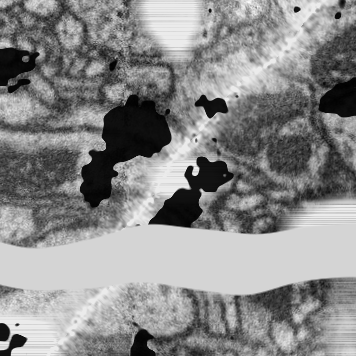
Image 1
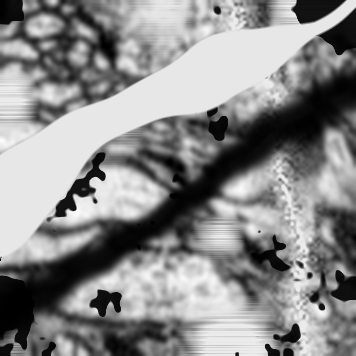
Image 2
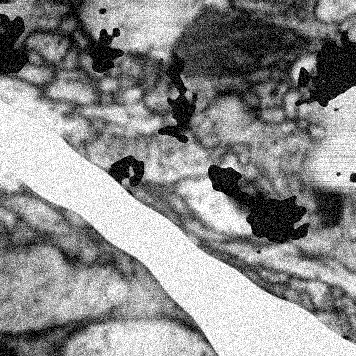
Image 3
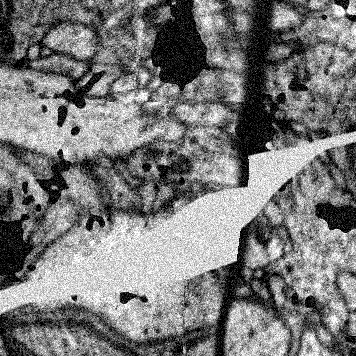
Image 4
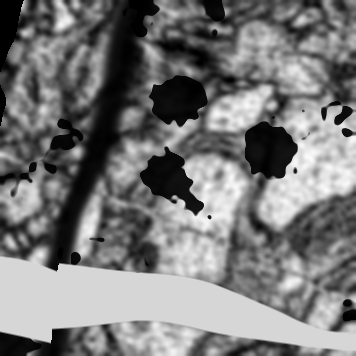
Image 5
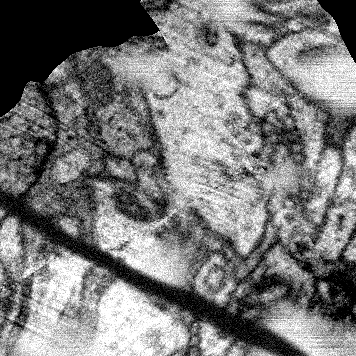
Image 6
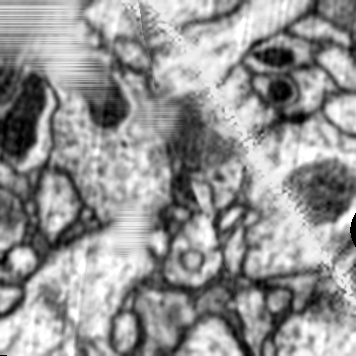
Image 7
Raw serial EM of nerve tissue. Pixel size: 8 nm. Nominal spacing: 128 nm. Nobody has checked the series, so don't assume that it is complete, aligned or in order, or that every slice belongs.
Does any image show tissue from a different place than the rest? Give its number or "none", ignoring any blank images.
7

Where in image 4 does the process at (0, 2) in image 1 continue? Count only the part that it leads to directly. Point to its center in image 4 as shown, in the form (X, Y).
(79, 41)

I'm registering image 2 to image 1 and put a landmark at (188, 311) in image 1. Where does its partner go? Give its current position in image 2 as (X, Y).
(224, 292)

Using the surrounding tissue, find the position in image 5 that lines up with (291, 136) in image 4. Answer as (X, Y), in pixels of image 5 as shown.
(162, 32)

